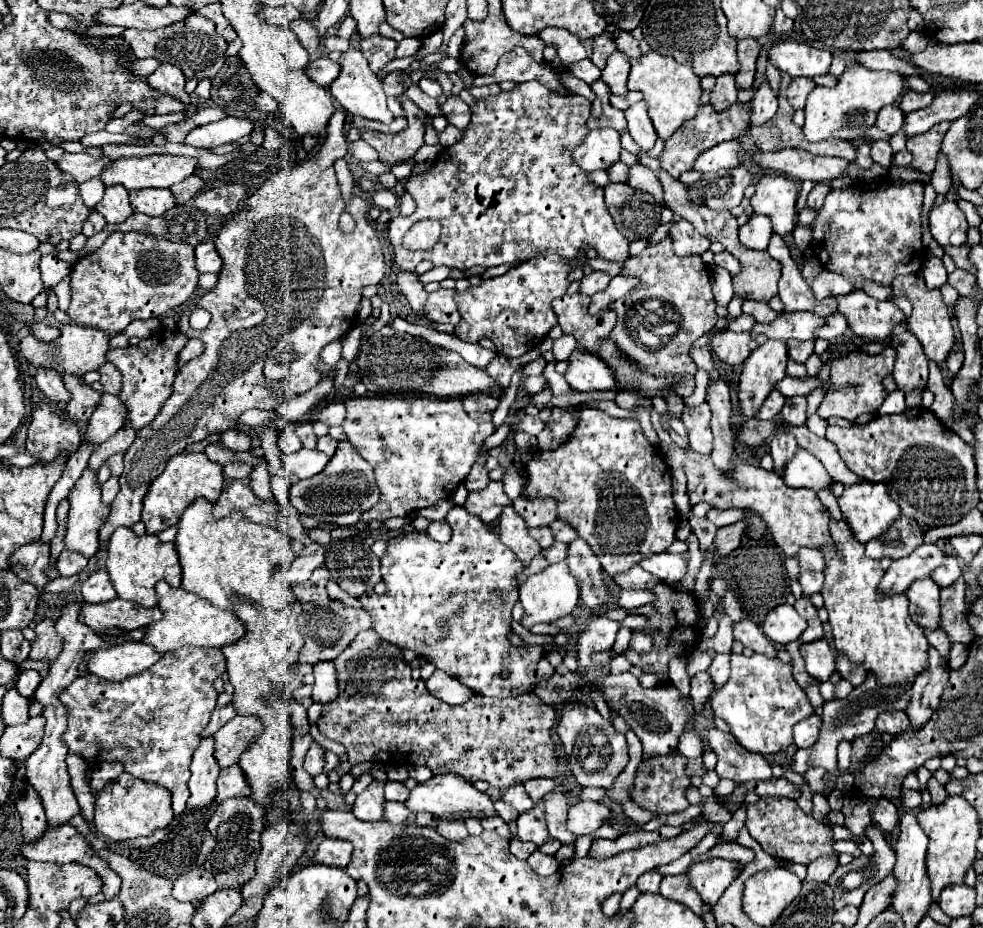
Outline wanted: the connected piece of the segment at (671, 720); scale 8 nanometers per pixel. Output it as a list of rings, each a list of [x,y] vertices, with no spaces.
[[[624,672],[618,676],[612,676],[612,674],[598,676],[592,684],[600,686],[608,706],[614,708],[636,732],[636,736],[644,744],[644,758],[668,756],[676,750],[678,738],[682,736],[684,726],[686,726],[686,716],[694,714],[694,710],[692,710],[690,700],[686,702],[680,698],[674,684],[662,684],[662,686],[646,690],[638,684],[638,680],[630,672]]]

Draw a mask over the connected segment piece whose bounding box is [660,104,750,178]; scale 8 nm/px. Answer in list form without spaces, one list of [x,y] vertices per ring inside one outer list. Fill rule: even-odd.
[[[734,104],[730,110],[718,114],[712,110],[712,106],[702,106],[696,116],[690,120],[690,122],[684,122],[684,126],[680,126],[668,140],[666,140],[666,146],[664,146],[664,152],[660,154],[660,166],[662,170],[668,170],[668,174],[672,174],[674,178],[678,178],[682,172],[686,170],[692,170],[692,164],[696,160],[696,156],[720,142],[726,142],[726,140],[736,140],[740,138],[746,128],[750,124],[750,104]]]

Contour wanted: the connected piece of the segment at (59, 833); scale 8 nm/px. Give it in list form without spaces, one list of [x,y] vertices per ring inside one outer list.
[[[66,824],[66,826],[58,826],[58,828],[48,828],[44,838],[38,840],[38,842],[32,842],[32,844],[22,844],[22,854],[28,858],[28,860],[40,860],[40,862],[58,862],[58,864],[68,864],[68,862],[78,862],[78,864],[84,864],[84,866],[90,866],[94,872],[98,872],[98,876],[102,878],[104,886],[102,886],[102,892],[106,898],[116,898],[118,892],[120,892],[120,876],[110,870],[108,862],[104,862],[96,850],[86,842],[86,838],[72,826],[72,824]]]

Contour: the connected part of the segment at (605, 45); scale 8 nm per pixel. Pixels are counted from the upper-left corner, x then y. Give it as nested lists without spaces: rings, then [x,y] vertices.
[[[608,26],[608,30],[600,36],[594,38],[594,54],[592,54],[592,62],[598,66],[598,68],[604,68],[606,64],[606,58],[616,52],[616,44],[612,40],[612,32],[616,30],[616,26]]]

